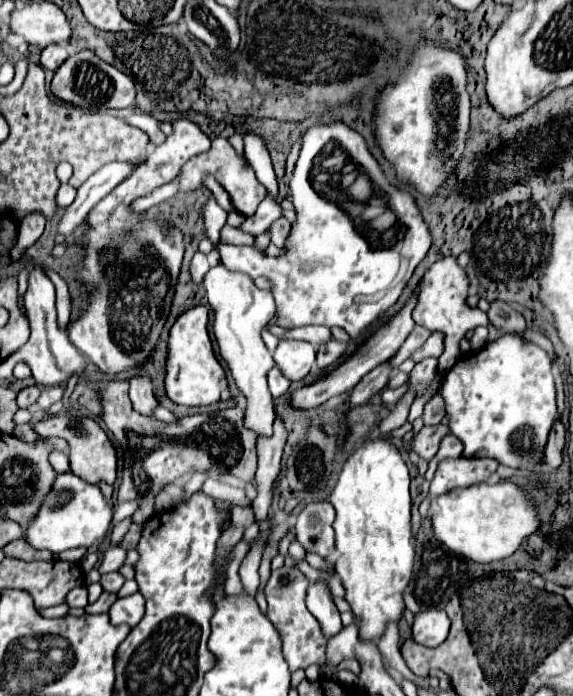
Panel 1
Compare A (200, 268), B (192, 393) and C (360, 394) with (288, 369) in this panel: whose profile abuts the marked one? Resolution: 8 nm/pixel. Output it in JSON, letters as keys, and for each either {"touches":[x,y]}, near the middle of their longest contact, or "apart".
{"A":"apart","B":"apart","C":"apart"}

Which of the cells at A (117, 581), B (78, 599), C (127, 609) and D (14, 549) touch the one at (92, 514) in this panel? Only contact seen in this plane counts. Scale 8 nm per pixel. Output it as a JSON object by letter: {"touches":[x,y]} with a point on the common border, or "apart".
{"A":"apart","B":"apart","C":"apart","D":{"touches":[37,549]}}

